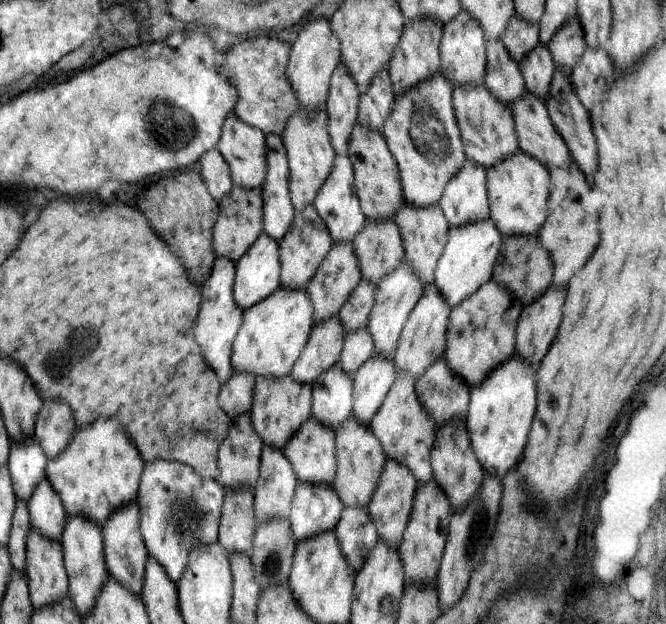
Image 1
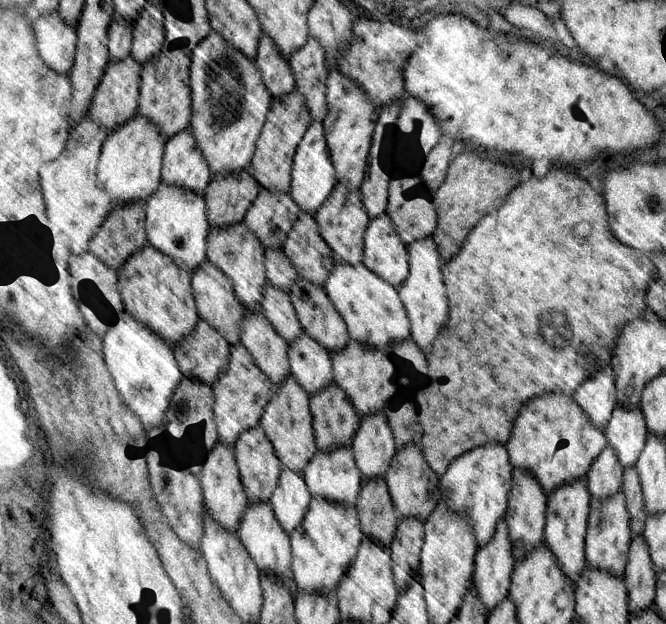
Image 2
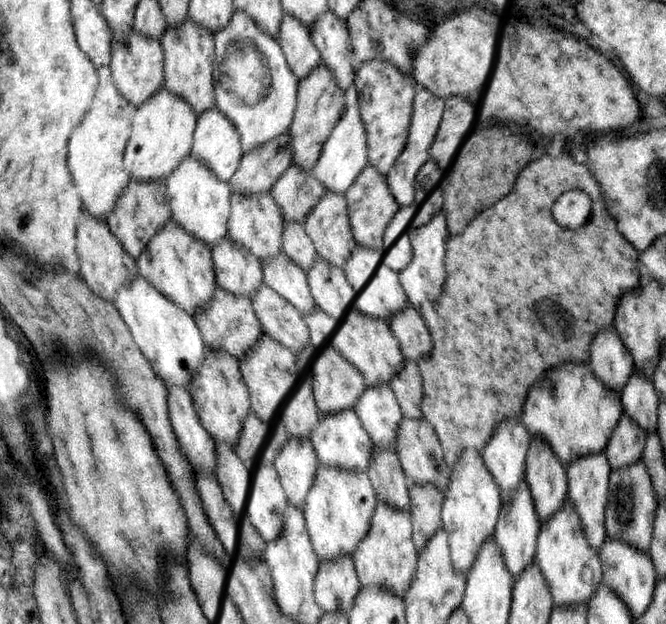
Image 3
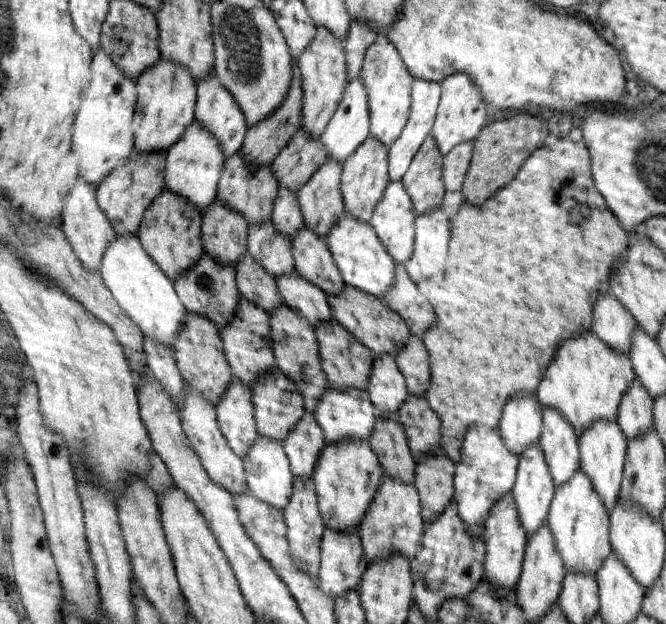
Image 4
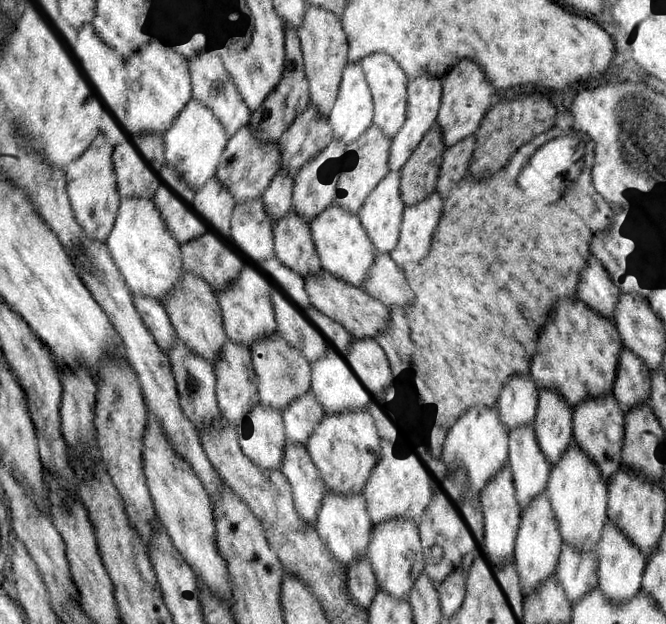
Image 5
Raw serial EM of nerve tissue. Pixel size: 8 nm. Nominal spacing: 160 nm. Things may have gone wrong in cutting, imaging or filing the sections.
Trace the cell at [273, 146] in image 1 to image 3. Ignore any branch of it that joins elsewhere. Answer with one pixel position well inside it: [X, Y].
[428, 114]

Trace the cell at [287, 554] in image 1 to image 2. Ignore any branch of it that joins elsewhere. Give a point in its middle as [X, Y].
[376, 510]

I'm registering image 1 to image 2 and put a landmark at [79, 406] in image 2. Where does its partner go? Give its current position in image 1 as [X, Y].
[568, 411]

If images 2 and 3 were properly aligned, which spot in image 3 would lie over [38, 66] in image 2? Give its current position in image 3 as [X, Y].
[58, 73]

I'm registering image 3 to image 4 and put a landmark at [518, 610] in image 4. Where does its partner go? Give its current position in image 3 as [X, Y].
[515, 609]

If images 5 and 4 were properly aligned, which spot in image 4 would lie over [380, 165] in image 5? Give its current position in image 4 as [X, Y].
[389, 158]

